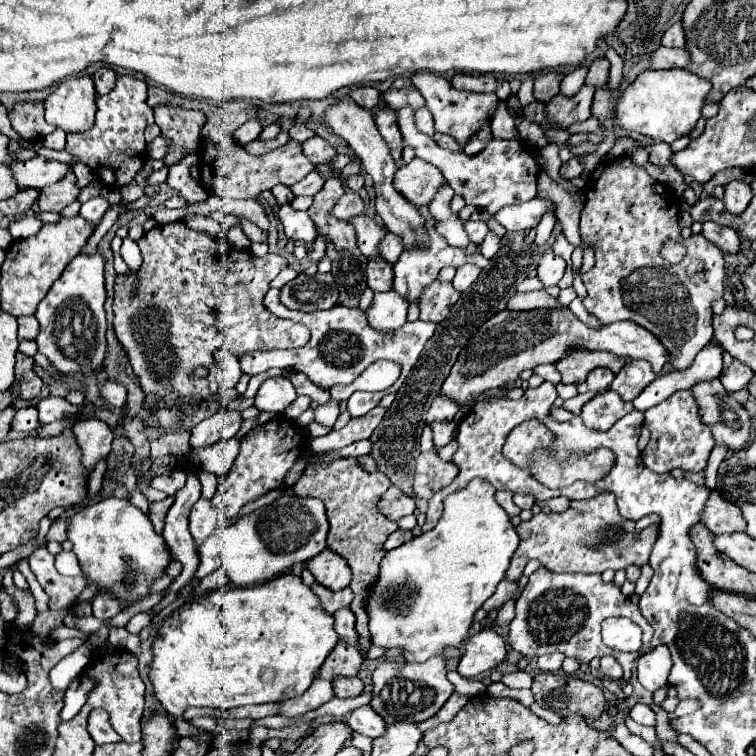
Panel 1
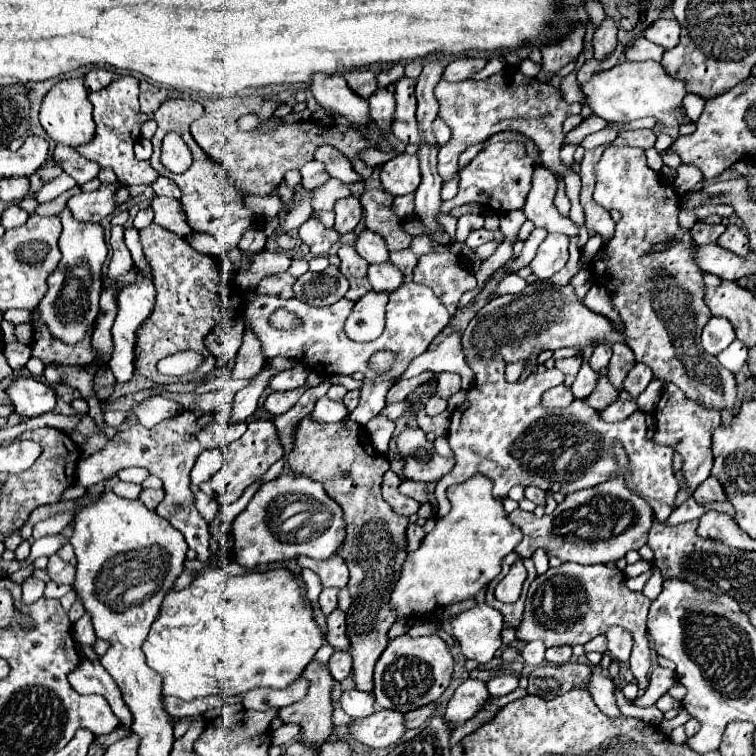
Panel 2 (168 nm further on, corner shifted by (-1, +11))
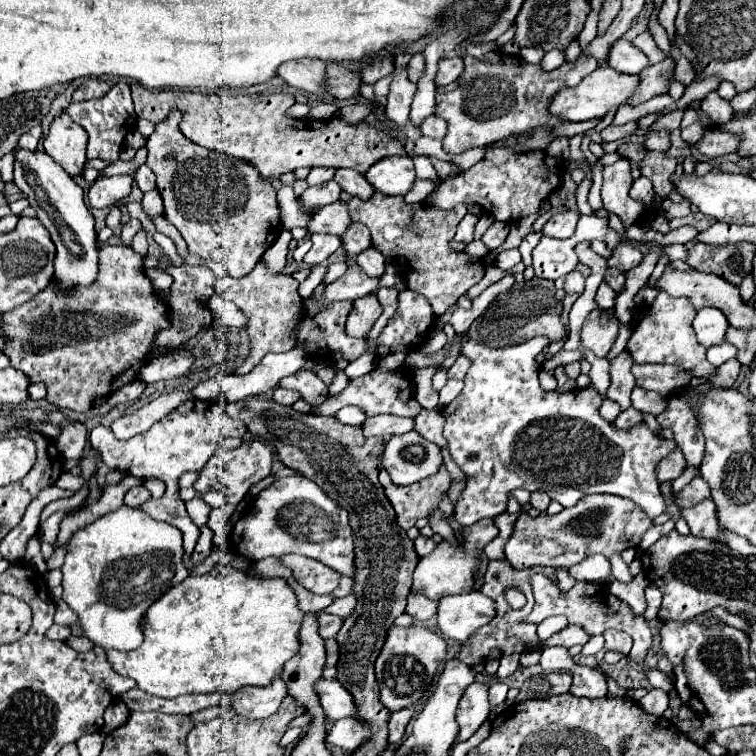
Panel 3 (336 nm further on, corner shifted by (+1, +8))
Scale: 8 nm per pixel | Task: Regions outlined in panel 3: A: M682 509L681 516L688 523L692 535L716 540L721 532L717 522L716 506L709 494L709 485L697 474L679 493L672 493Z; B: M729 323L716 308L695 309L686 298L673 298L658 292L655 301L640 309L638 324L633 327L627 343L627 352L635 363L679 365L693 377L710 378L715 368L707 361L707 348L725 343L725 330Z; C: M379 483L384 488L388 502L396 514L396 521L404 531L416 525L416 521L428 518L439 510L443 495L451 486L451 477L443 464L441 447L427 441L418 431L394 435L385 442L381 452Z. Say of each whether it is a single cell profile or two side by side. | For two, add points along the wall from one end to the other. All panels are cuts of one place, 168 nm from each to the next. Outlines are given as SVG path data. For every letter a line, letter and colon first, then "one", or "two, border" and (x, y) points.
A: two, border (710, 498), (703, 498), (692, 506), (682, 509)
B: two, border (697, 310), (692, 316), (691, 327), (695, 333), (695, 338), (707, 347)
C: two, border (443, 464), (429, 477), (405, 485), (396, 485), (387, 472), (381, 468)

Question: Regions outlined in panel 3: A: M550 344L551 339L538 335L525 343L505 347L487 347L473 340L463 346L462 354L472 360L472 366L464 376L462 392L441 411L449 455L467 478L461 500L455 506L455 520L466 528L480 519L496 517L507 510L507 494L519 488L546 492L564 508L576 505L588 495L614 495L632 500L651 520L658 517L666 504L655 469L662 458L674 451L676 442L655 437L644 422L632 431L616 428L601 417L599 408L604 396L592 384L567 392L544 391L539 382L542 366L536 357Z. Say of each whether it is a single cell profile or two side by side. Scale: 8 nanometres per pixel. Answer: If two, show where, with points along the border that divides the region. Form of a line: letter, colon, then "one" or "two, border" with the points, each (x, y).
A: one

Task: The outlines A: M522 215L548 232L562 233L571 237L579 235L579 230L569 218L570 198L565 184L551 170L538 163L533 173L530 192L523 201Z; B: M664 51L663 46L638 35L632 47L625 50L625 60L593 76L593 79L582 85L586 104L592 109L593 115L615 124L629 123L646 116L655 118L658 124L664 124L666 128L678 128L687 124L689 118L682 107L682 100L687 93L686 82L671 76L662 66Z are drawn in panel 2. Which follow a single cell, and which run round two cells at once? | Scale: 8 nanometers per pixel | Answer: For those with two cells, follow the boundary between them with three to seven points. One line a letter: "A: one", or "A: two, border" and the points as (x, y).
A: two, border (558, 179), (553, 204), (561, 215), (568, 217)
B: two, border (625, 60), (628, 59), (634, 62), (653, 60), (660, 63)

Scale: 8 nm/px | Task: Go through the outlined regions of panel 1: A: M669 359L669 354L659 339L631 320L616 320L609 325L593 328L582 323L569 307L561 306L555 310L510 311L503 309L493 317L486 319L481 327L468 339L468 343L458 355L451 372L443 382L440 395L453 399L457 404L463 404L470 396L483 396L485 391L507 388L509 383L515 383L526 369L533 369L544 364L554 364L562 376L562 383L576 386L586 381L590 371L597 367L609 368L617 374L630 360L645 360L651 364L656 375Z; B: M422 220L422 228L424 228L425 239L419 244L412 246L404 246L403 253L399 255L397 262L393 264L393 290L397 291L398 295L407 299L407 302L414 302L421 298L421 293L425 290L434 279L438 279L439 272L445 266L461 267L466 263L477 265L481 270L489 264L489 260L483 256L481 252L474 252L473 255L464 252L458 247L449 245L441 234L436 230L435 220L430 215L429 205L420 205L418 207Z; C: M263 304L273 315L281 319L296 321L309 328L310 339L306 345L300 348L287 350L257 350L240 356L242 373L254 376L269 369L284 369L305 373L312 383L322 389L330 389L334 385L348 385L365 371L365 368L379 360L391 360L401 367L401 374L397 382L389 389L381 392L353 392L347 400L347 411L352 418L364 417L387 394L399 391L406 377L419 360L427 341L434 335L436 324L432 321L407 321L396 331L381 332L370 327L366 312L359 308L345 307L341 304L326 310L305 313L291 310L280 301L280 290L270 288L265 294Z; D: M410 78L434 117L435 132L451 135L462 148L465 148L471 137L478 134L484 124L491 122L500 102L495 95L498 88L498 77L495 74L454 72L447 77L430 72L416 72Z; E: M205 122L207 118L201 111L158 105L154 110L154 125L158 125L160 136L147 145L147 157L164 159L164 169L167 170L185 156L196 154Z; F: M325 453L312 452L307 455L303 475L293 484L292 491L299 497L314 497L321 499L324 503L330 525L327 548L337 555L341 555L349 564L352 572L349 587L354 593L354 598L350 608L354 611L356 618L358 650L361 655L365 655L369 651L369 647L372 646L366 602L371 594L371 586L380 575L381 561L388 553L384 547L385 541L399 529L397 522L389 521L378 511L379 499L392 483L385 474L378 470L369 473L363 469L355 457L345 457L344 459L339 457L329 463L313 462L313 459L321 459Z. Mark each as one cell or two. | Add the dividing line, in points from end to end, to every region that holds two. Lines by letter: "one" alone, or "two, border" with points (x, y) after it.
A: two, border (629, 360), (626, 357), (621, 357), (607, 351), (575, 349), (554, 364)
B: one
C: one
D: two, border (449, 77), (449, 82), (460, 90), (477, 93), (494, 92)
E: two, border (159, 136), (167, 142), (164, 158)
F: one

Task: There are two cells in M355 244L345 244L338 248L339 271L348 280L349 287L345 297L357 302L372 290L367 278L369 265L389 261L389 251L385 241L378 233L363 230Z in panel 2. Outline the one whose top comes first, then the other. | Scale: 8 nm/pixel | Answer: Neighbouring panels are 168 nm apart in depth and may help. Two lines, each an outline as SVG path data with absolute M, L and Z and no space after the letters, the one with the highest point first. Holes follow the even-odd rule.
M366 229L357 238L354 248L368 265L383 264L389 261L390 252L378 233Z
M354 244L340 246L337 256L340 259L339 271L349 282L345 297L357 302L372 290L367 278L369 265L366 260L362 259L362 256L358 255Z

